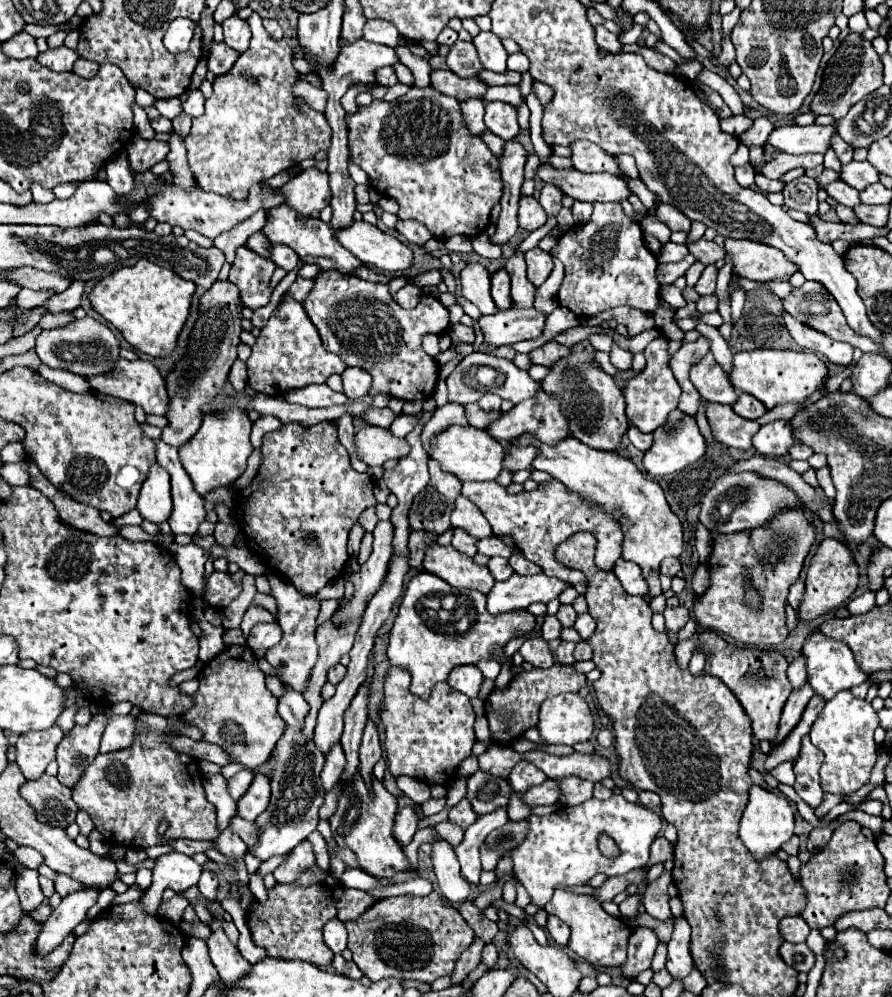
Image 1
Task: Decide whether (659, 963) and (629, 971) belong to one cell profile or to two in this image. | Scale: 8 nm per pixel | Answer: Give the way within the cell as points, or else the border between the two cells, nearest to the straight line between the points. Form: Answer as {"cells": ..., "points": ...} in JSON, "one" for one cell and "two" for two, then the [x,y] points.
{"cells":"two","points":[[650,969],[656,948],[660,942]]}

